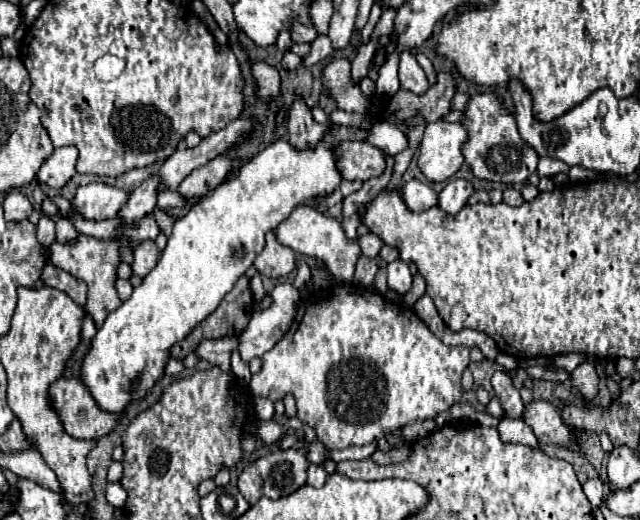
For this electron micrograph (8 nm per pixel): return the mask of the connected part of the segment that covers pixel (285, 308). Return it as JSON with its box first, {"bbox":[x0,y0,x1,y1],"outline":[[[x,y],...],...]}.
{"bbox":[240,284,298,362],"outline":[[[278,284],[270,292],[272,304],[266,310],[254,312],[246,330],[240,334],[240,354],[242,360],[250,362],[256,356],[268,352],[294,322],[298,310],[298,290],[292,284]]]}

